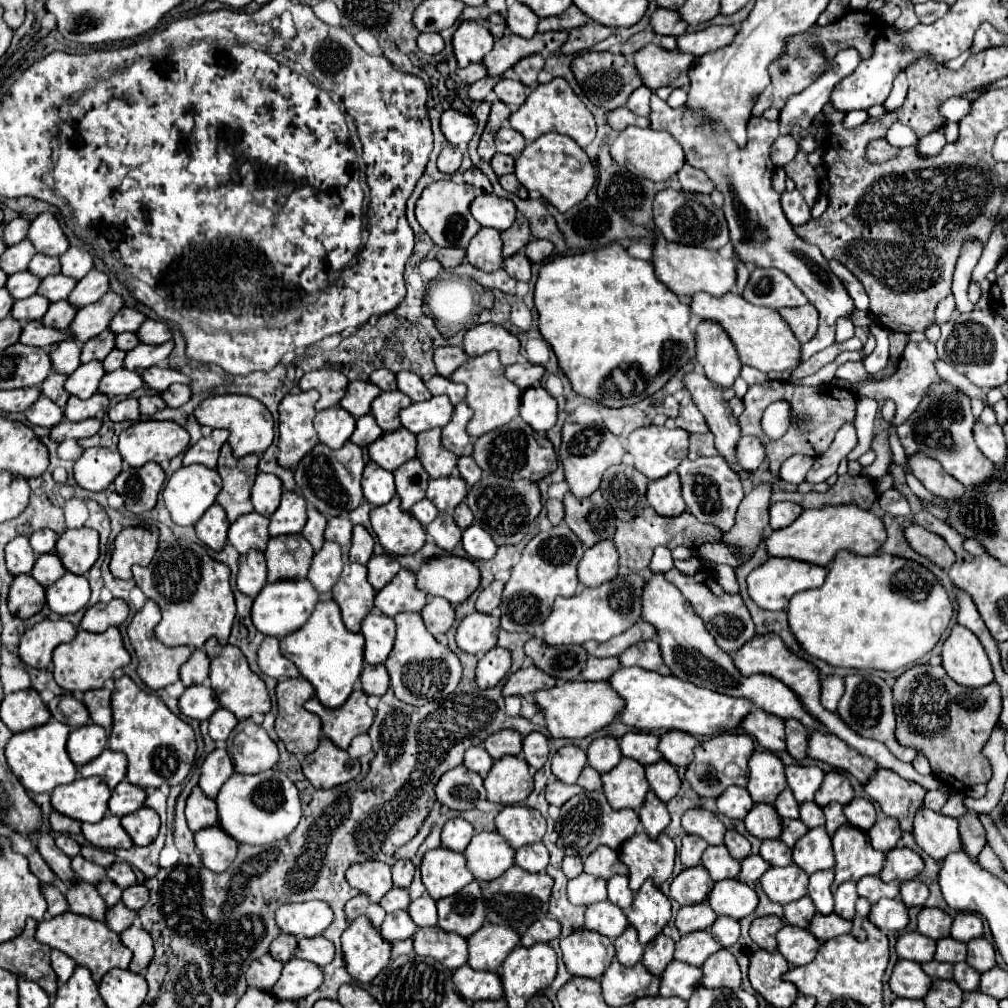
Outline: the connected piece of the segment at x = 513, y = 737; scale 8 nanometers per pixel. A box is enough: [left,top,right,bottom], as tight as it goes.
[485,731,521,761]

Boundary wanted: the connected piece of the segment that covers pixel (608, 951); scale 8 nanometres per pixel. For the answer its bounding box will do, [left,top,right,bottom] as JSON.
[561,931,615,979]

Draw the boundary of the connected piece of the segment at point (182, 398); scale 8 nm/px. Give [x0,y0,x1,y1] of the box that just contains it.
[161,385,191,407]

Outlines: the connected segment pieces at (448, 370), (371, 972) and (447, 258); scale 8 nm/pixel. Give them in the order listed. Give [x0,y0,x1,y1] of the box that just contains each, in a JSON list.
[[433,347,467,377],[341,917,389,983],[435,247,465,269]]

